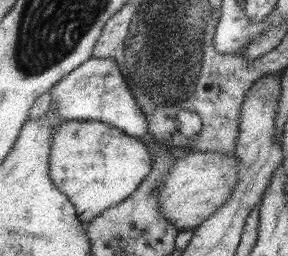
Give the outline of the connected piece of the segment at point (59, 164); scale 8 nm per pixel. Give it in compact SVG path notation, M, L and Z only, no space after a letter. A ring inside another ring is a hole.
M64 121L56 123L50 138L48 175L55 188L75 206L79 221L89 223L93 217L123 201L137 190L143 179L151 172L152 157L141 139L124 135L119 129L99 121Z

